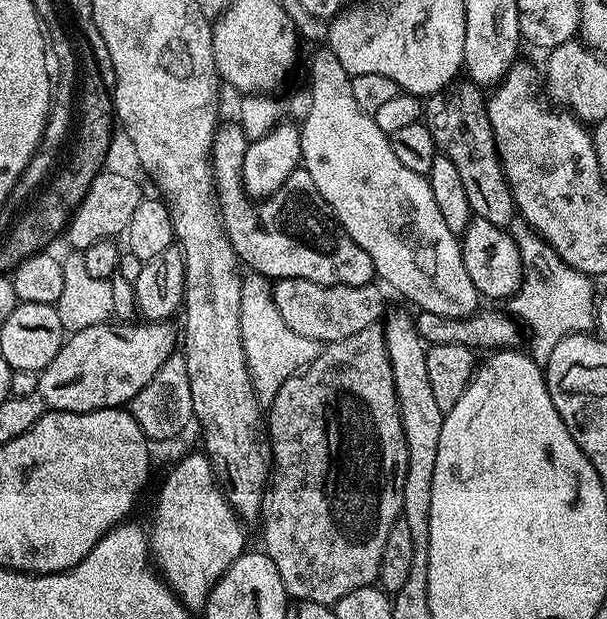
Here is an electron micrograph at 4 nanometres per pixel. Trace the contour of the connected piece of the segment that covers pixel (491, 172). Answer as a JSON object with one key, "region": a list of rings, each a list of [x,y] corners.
{"region":[[[457,79],[423,102],[422,120],[427,125],[430,135],[434,135],[437,150],[443,156],[448,157],[450,163],[454,163],[454,168],[458,170],[466,191],[466,199],[470,199],[473,214],[501,227],[511,226],[512,218],[516,213],[516,203],[512,200],[512,189],[504,177],[504,164],[500,161],[496,150],[494,131],[490,127],[488,118],[485,90],[481,86],[473,85],[467,79]]]}

